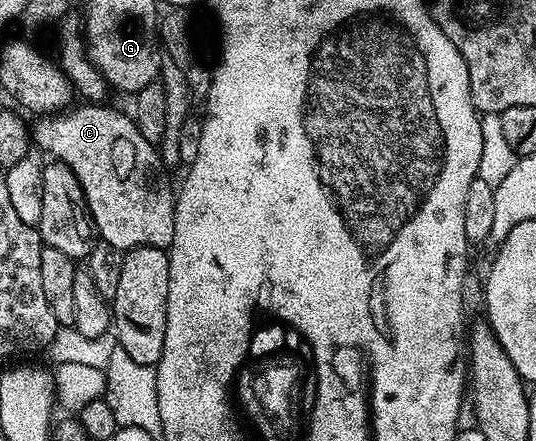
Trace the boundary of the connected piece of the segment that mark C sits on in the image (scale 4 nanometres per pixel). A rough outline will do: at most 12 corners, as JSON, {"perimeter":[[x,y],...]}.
{"perimeter":[[89,102],[32,125],[79,178],[96,235],[168,249],[175,184],[132,115]]}

